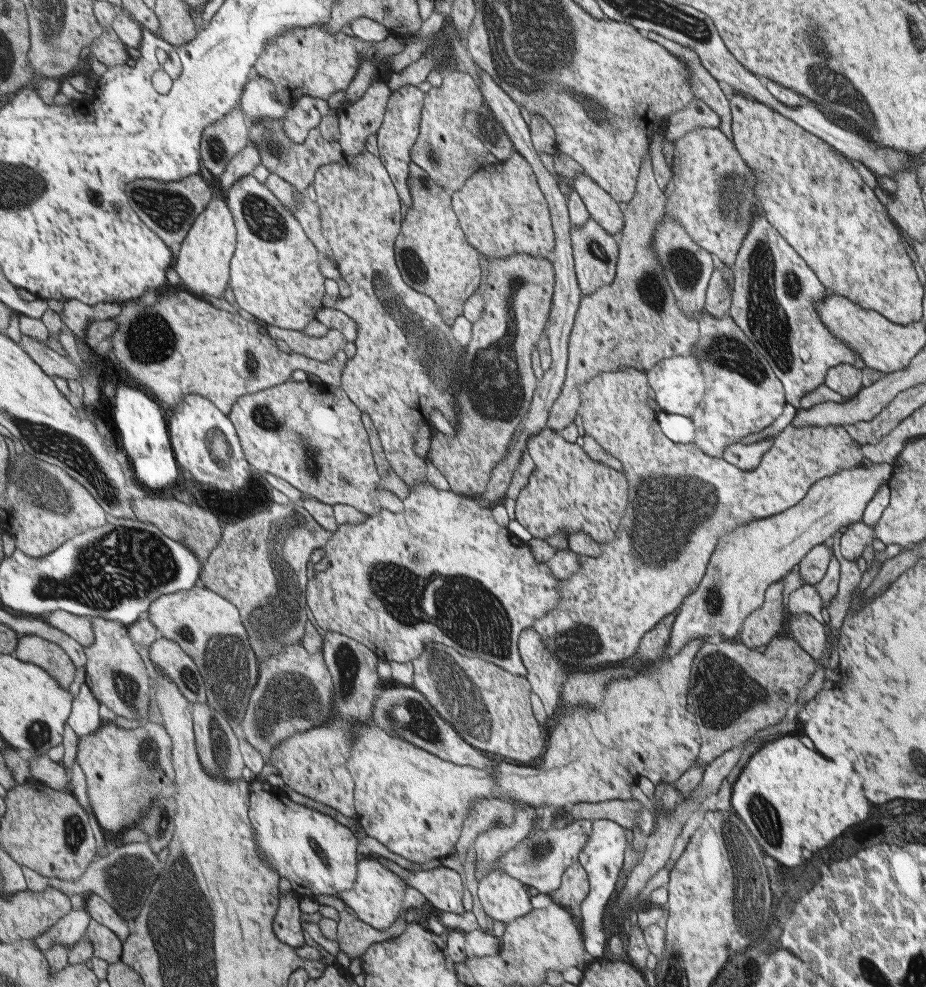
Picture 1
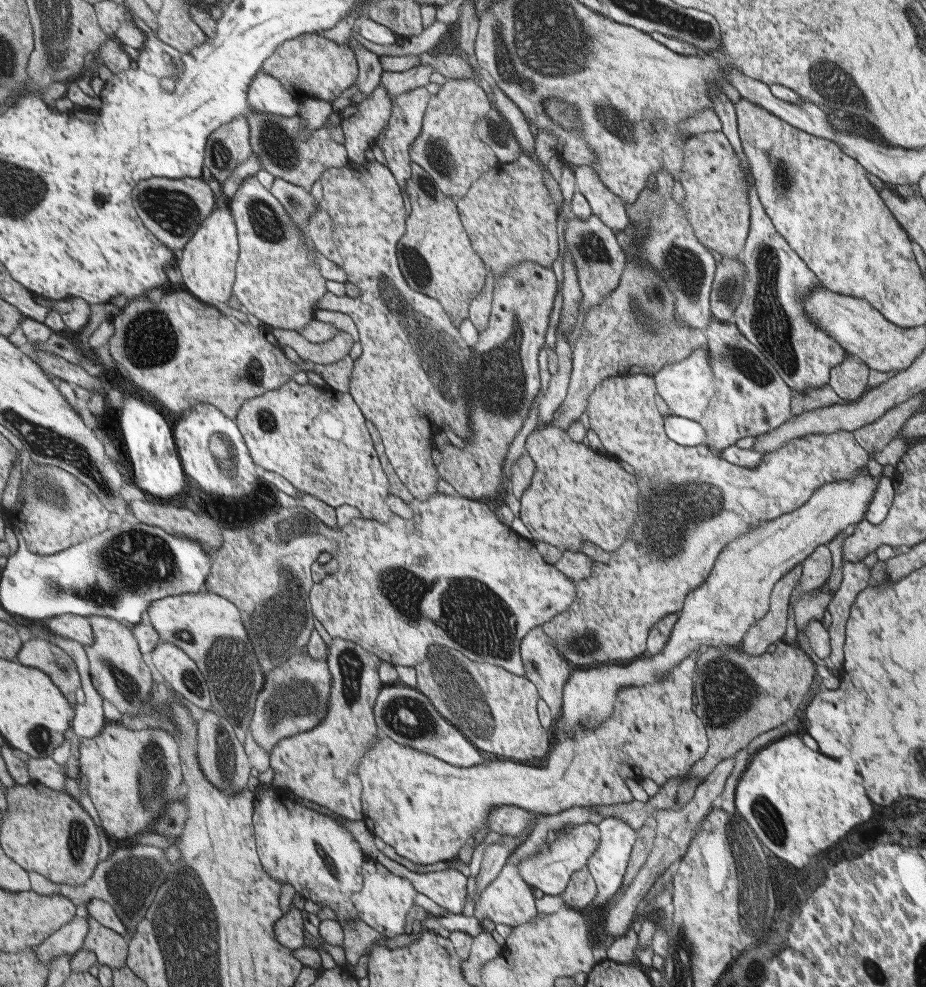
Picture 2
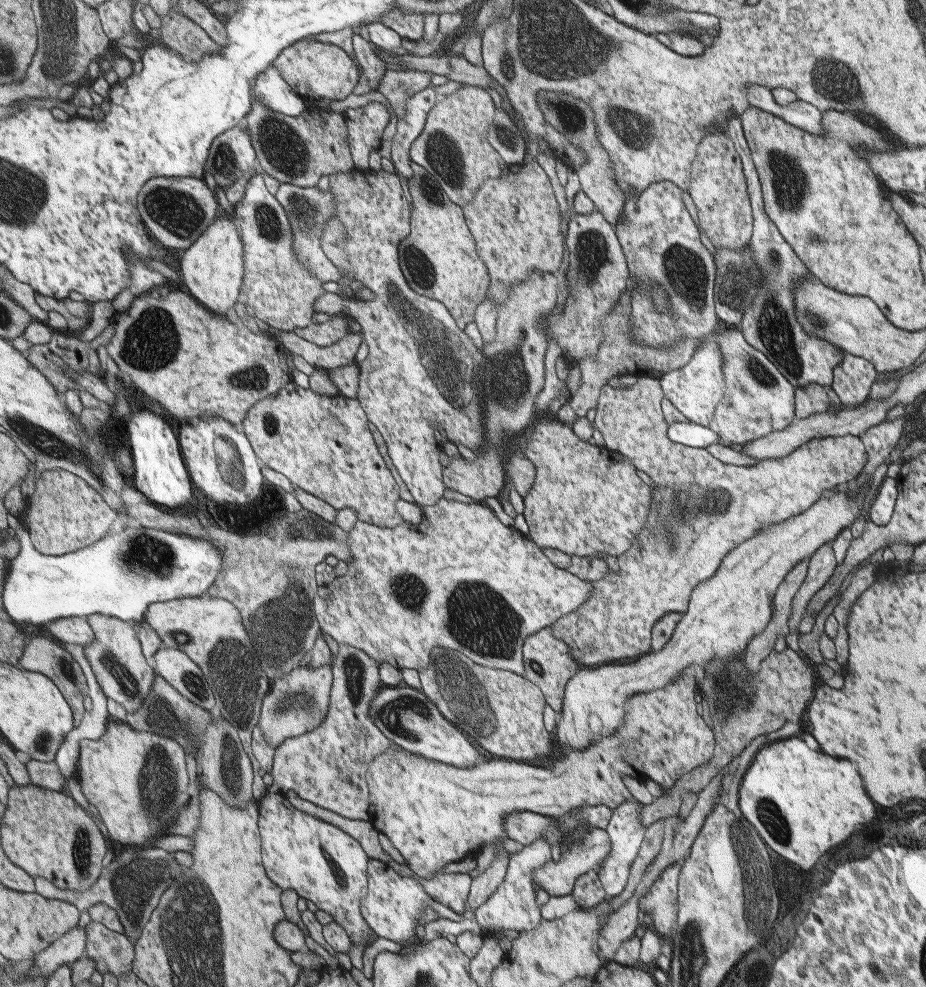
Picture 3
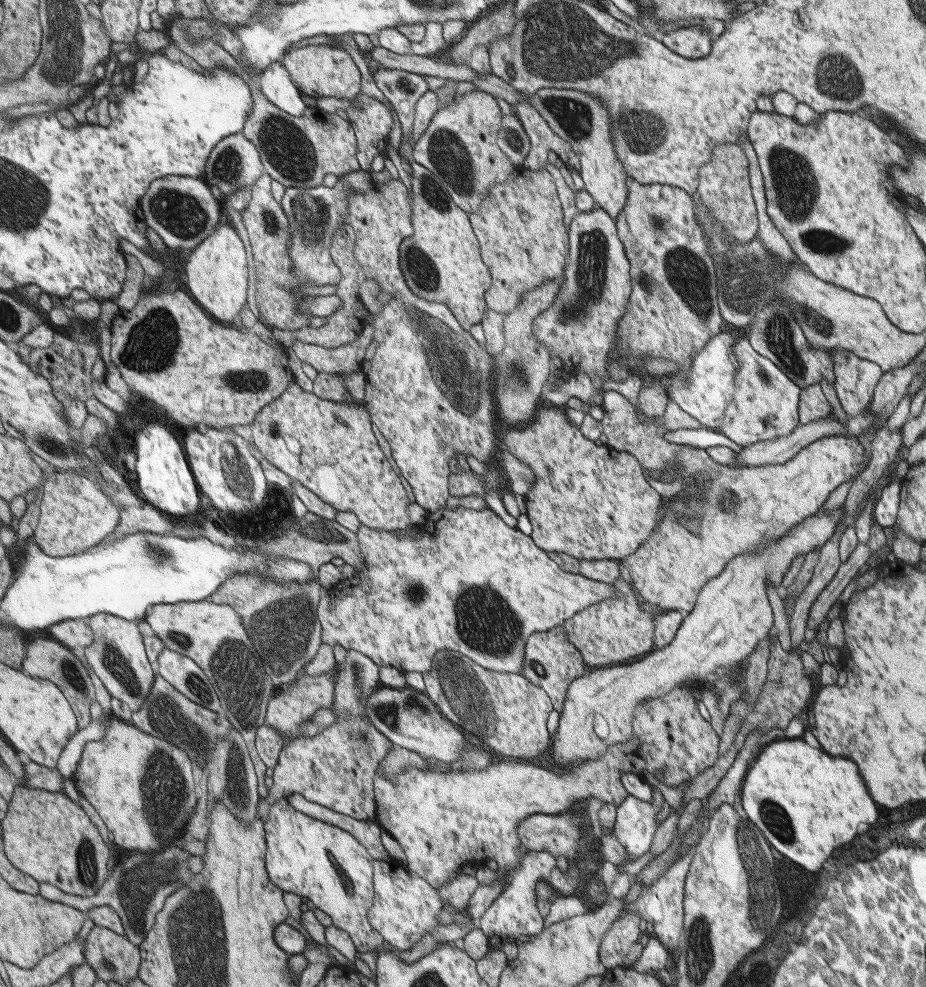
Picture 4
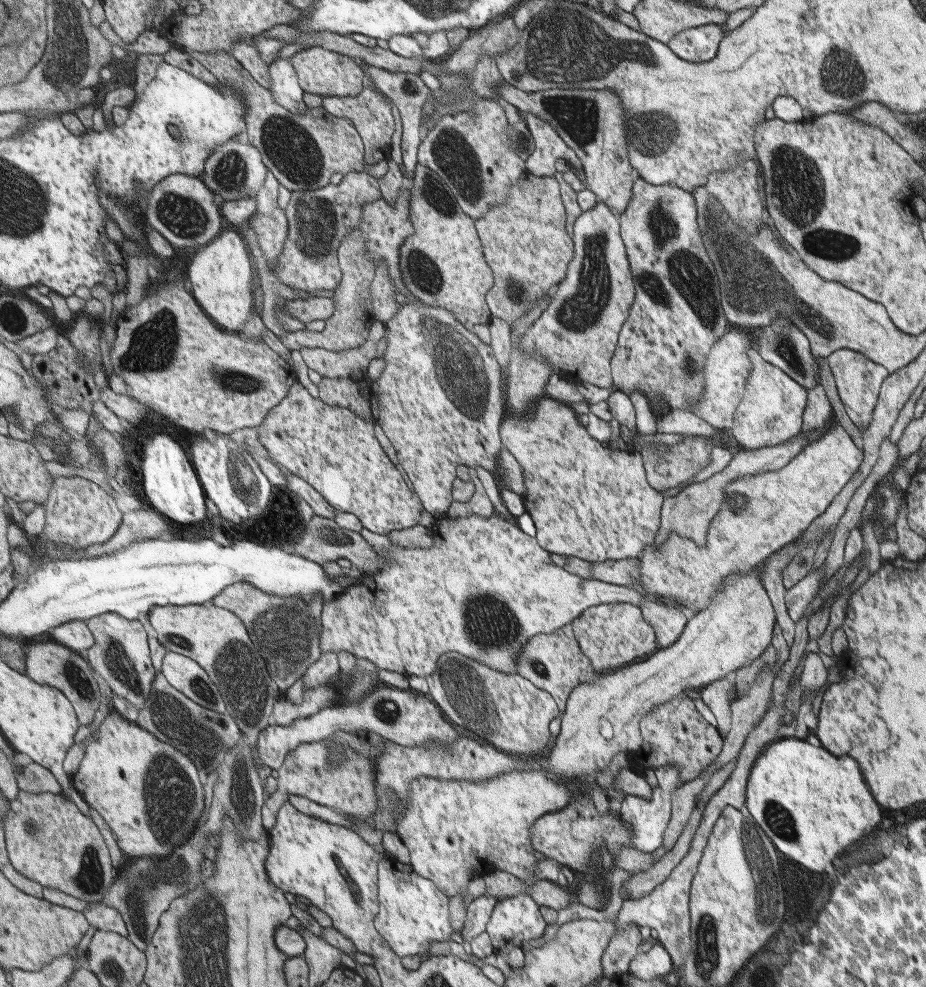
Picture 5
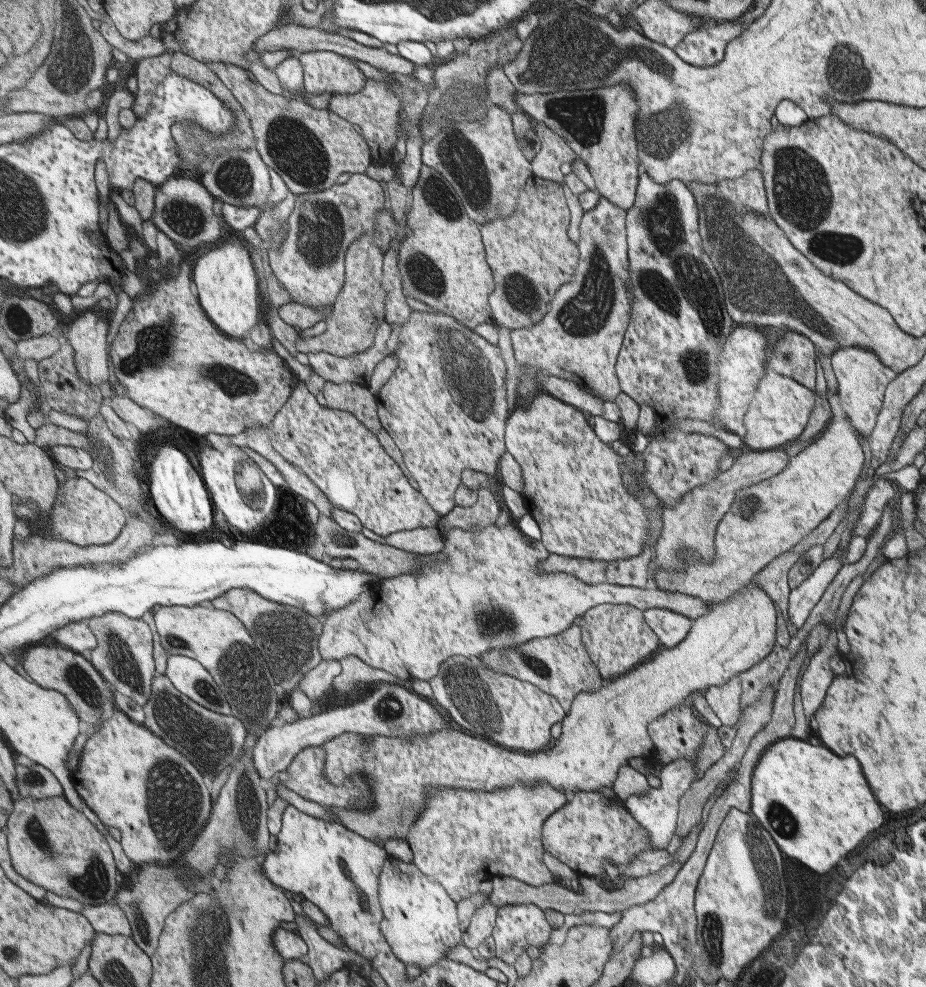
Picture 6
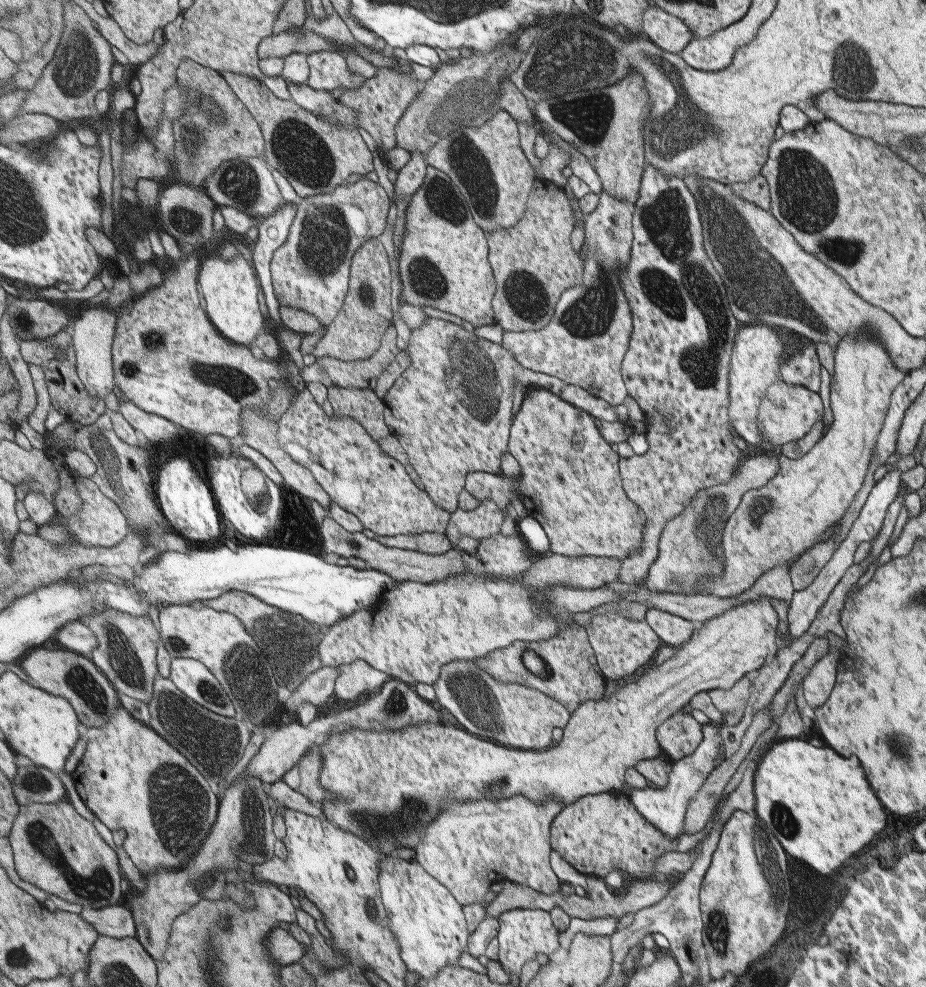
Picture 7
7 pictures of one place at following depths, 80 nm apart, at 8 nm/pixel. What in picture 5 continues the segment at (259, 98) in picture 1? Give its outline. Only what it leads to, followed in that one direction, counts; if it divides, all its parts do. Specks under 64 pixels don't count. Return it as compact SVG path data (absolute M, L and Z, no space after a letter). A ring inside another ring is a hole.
M275 60L270 64L273 86L269 88L285 108L295 114L308 110L303 102L304 88L301 86L297 69L291 60Z

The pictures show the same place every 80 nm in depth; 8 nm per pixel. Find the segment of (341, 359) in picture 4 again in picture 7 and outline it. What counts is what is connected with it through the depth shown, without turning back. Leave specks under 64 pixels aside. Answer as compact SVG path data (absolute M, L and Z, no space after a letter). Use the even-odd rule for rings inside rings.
M391 326L383 337L383 344L381 348L371 357L365 360L352 360L351 362L345 362L332 356L319 356L315 359L315 362L325 368L329 378L333 381L334 385L343 388L373 388L373 380L377 380L389 366L391 362L396 359L396 356L402 351L397 346L397 328Z

